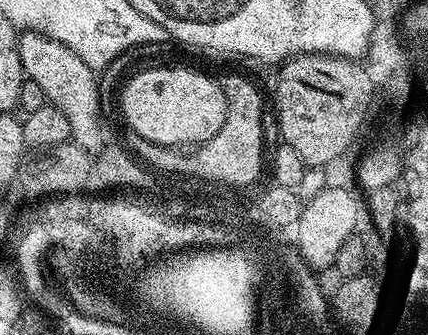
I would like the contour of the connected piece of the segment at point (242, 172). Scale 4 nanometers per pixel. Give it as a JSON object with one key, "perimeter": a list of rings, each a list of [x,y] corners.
{"perimeter":[[[226,75],[220,79],[222,97],[229,100],[229,114],[222,130],[205,145],[189,162],[177,161],[180,169],[199,172],[210,179],[222,179],[231,183],[244,183],[263,170],[262,165],[262,95],[250,79],[242,75]]]}

